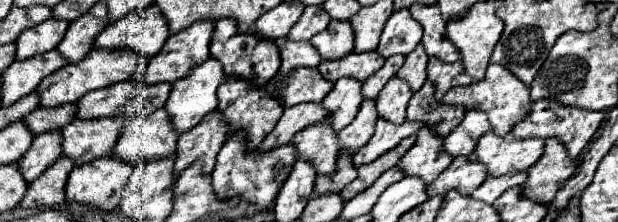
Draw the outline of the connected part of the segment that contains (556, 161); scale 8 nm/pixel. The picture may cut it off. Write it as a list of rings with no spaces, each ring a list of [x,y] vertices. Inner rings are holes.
[[[545,140],[545,154],[527,170],[529,178],[525,182],[525,196],[541,204],[551,204],[557,190],[561,190],[561,186],[565,186],[565,182],[577,172],[577,166],[577,160],[569,158],[561,140]]]

